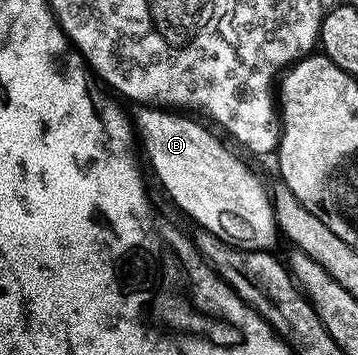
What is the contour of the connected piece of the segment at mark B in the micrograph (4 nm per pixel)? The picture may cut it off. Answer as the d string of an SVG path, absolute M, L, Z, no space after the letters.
M147 105L136 111L139 112L133 115L133 127L141 144L142 154L145 159L147 154L147 159L151 162L160 185L167 190L168 197L193 222L200 223L209 234L216 235L223 243L228 243L228 248L270 252L275 243L275 235L277 239L272 196L263 188L262 181L214 135L216 132L210 126L202 127L198 118L188 117L171 109L158 109Z

